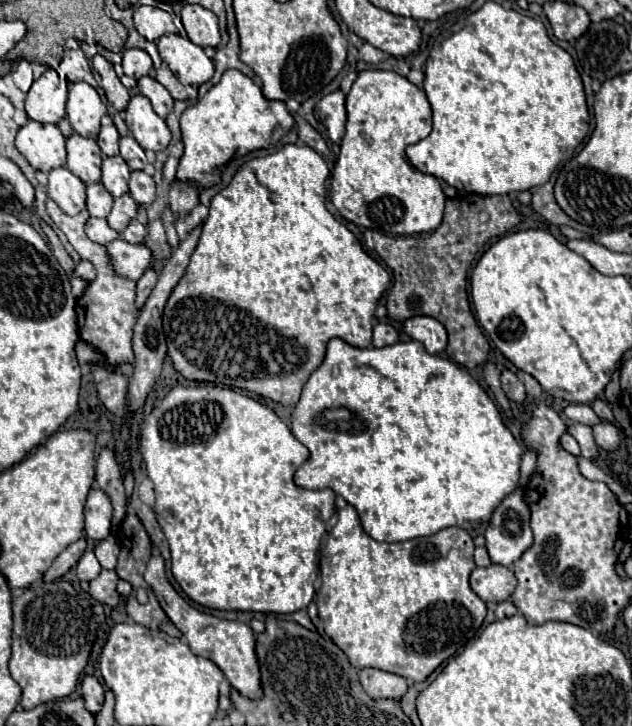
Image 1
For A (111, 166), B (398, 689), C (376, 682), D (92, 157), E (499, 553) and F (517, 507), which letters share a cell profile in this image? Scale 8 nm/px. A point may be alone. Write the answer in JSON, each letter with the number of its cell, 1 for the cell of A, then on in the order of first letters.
{"A":1,"B":2,"C":2,"D":3,"E":4,"F":4}

